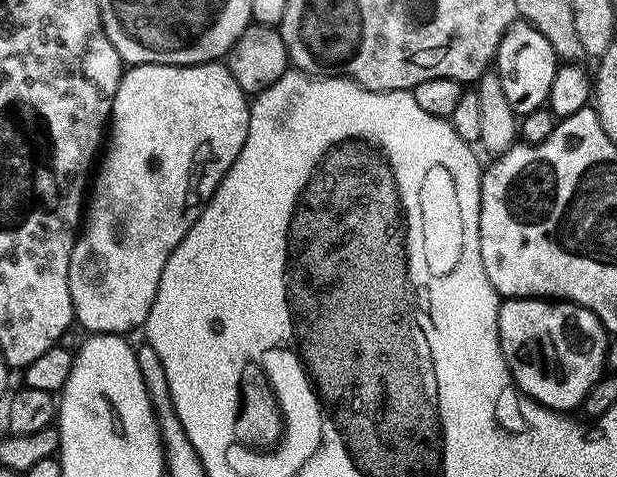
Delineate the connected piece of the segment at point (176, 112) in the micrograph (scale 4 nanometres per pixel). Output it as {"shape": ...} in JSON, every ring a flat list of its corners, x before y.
{"shape":[[210,62,207,64,135,64,124,69,121,81,117,87,117,93,113,99,113,107,111,109,111,131,107,136,107,147,104,149,103,155,99,160,99,167,96,169,95,175,91,180,91,195,87,200,87,220,89,216,89,225,84,225,83,238,78,239,73,245,73,253,69,259,69,289,71,290,71,298,73,299,73,315,76,323,81,323,89,334,129,334,132,328,140,329,144,325,145,320,149,317,149,307,153,304,153,299,157,293,159,286,159,278,165,269,167,258,177,249,179,242,189,231,191,226,199,218,199,214,205,209,210,198,215,194,215,190,221,185,221,179,227,174,229,167,235,162,235,158,239,158,239,150,243,150,243,142,247,142,247,134,249,133,249,109,251,107,250,97,239,86,239,82,235,82,235,78,231,74,228,66,221,62]]}

